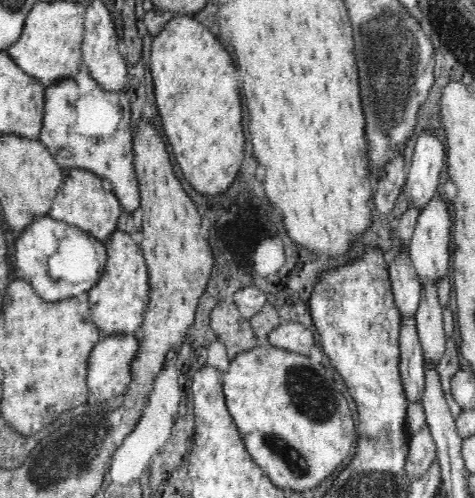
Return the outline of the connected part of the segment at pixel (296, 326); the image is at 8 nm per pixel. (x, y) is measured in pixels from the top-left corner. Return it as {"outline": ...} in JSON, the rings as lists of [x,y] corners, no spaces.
{"outline":[[[288,322],[272,330],[267,336],[272,347],[285,348],[290,352],[309,356],[314,346],[314,334],[302,323]]]}

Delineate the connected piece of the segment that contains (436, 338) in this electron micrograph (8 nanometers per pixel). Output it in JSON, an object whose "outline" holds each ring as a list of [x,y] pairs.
{"outline":[[[436,283],[421,286],[421,299],[414,317],[424,358],[437,366],[446,346],[446,334]]]}

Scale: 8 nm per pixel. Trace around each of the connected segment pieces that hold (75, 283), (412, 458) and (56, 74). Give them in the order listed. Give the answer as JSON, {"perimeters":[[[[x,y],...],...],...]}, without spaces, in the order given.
{"perimeters":[[[[49,214],[36,217],[26,229],[23,229],[23,233],[16,240],[14,248],[16,248],[14,264],[20,272],[20,276],[24,281],[31,283],[40,298],[48,302],[68,300],[87,293],[104,274],[106,258],[108,258],[103,241],[98,240],[91,233],[83,231],[80,227],[53,219]]],[[[424,424],[408,442],[405,470],[409,482],[420,481],[420,478],[423,478],[430,469],[431,462],[434,462],[436,458],[436,445],[433,436],[429,431],[429,426]]],[[[38,1],[24,22],[23,33],[10,46],[7,54],[26,74],[32,75],[45,87],[58,84],[67,77],[75,77],[78,70],[84,67],[81,42],[85,12],[85,3]]]]}

